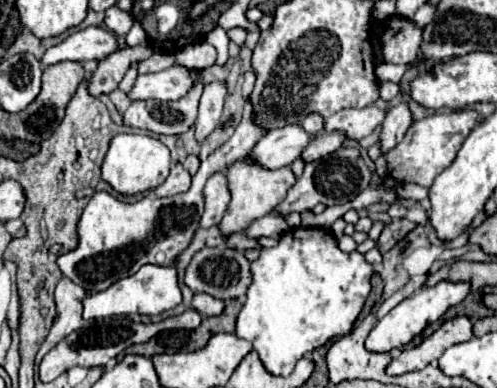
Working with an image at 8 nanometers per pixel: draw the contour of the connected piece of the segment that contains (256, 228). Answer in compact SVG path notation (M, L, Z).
M267 214L259 220L255 220L249 228L247 234L251 238L261 238L261 236L271 236L271 238L281 238L285 232L289 230L285 218L277 216L277 214Z

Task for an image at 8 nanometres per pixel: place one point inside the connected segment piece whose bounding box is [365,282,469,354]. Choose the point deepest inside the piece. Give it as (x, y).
(408, 319)

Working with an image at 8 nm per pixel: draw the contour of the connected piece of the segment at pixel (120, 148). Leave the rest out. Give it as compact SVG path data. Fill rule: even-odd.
M117 134L111 140L109 152L103 160L101 178L107 184L111 184L111 188L117 190L119 194L135 196L161 186L169 174L169 164L171 164L169 150L157 138L151 138L145 134Z

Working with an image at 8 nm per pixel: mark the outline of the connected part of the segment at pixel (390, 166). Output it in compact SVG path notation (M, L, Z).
M461 110L461 112L435 112L419 122L413 122L407 130L401 144L397 144L387 154L387 172L399 184L413 182L419 186L429 188L437 174L441 174L453 160L457 150L461 148L467 134L477 124L475 110Z

